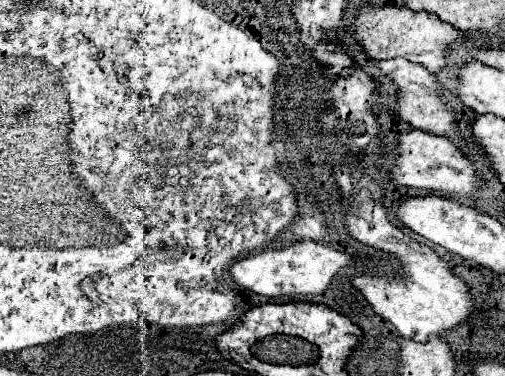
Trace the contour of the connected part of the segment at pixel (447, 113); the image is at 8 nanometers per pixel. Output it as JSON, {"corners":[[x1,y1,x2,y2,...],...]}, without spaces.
{"corners":[[393,58,393,60,385,60,385,62,375,62,375,66,381,70,381,74,385,74,397,88,399,100,393,104,391,114,395,118,399,118,401,122,407,122,411,128,429,132,429,134,441,134,441,136,453,136,453,112,447,108,447,104,441,100,441,94,435,92,437,80,433,78,433,74,427,72,425,66,419,64,409,64,403,58]]}

